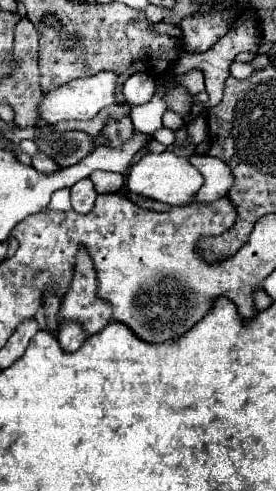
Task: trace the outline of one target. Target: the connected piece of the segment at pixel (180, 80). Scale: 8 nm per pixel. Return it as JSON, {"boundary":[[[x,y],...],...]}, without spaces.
{"boundary":[[[195,69],[193,71],[187,71],[183,75],[173,77],[173,83],[185,87],[189,95],[197,95],[197,93],[201,93],[205,89],[205,85],[203,85],[203,73],[201,71],[195,71]]]}

